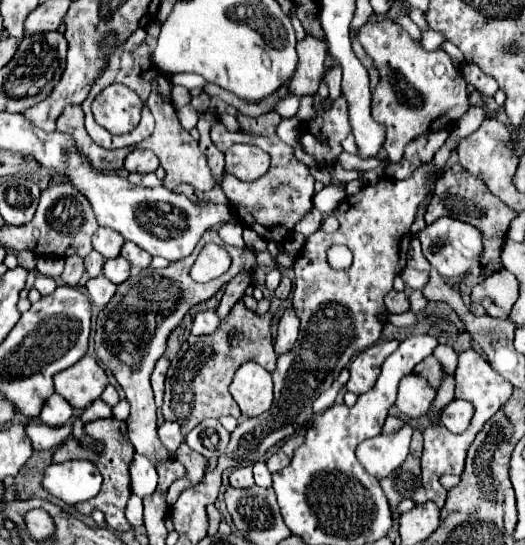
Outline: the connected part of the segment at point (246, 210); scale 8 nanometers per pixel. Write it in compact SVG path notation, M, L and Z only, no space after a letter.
M216 119L212 123L210 137L212 137L214 145L220 151L228 151L228 147L232 143L254 143L254 145L258 145L260 149L264 149L272 157L268 173L264 177L256 179L256 181L250 181L250 183L236 181L236 177L228 177L228 175L224 175L224 179L222 179L222 191L230 199L230 205L234 207L234 211L236 211L238 219L242 221L242 225L248 225L248 227L262 225L266 229L270 229L274 225L288 225L288 229L292 231L296 221L300 221L302 215L306 211L310 211L310 207L312 207L315 184L315 179L311 175L309 167L294 159L292 147L284 145L276 135L264 137L264 135L232 133L232 131L228 131L224 127L224 123L220 119Z

